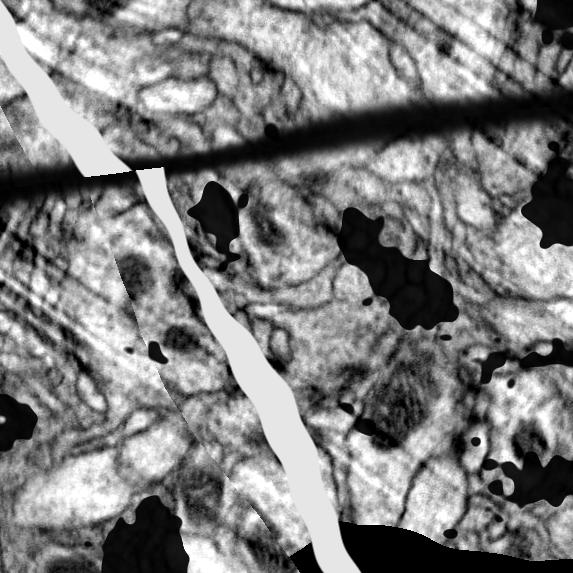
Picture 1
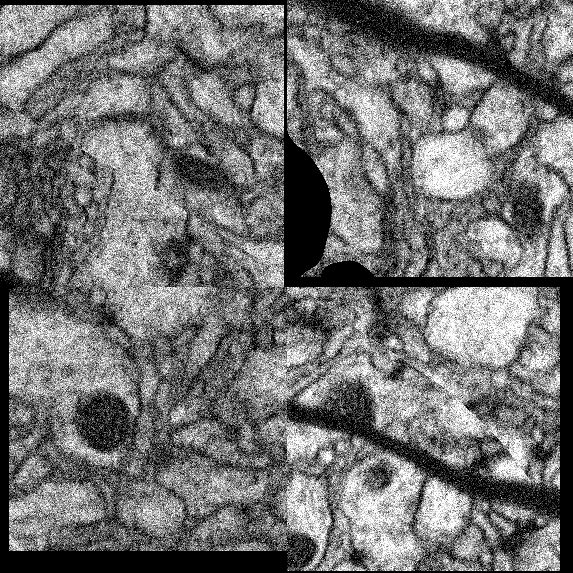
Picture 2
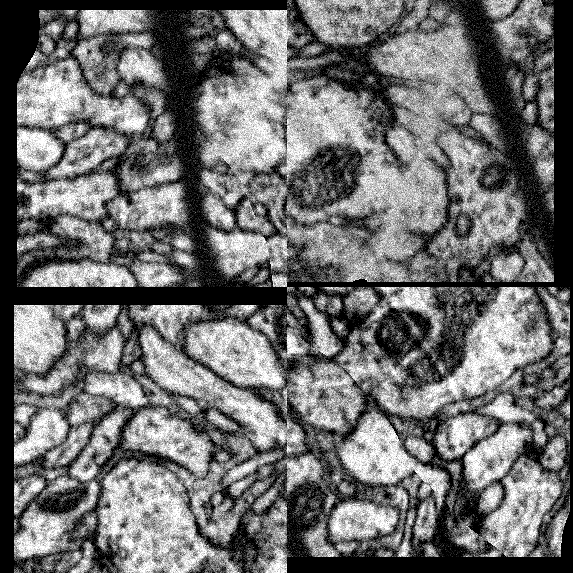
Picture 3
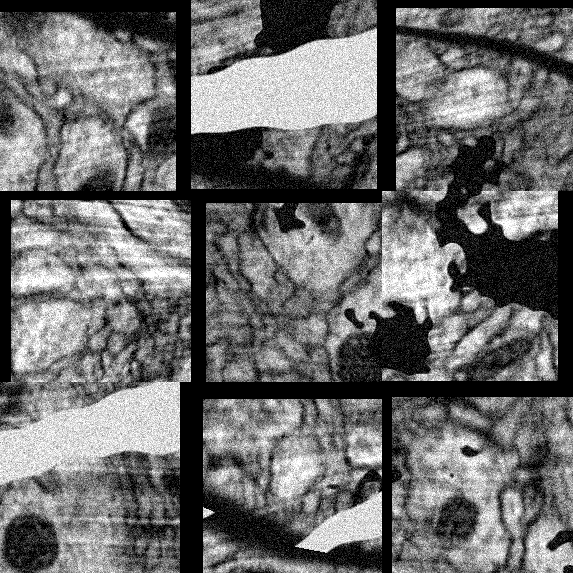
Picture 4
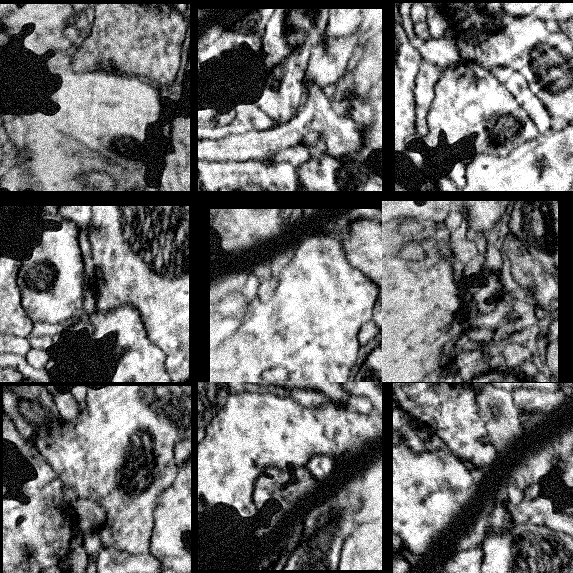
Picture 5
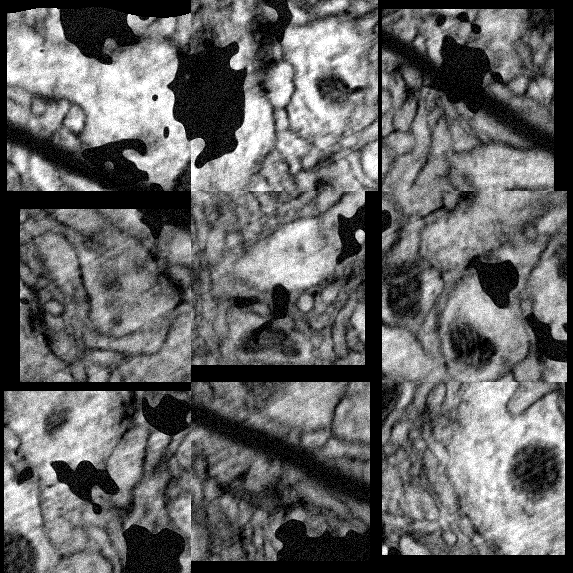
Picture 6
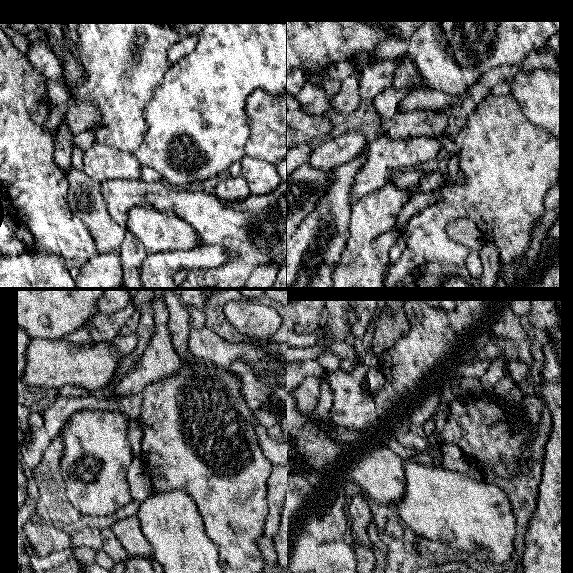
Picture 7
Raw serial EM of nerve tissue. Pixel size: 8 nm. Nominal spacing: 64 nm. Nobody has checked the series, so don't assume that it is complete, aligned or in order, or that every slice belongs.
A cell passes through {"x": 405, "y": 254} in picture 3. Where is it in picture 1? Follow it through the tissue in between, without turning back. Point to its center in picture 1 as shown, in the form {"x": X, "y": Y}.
{"x": 467, "y": 543}

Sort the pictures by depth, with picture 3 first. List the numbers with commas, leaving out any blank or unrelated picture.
3, 2, 4, 6, 1, 7, 5

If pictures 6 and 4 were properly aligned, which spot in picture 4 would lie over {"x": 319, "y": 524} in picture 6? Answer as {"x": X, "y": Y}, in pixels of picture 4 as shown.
{"x": 67, "y": 373}

